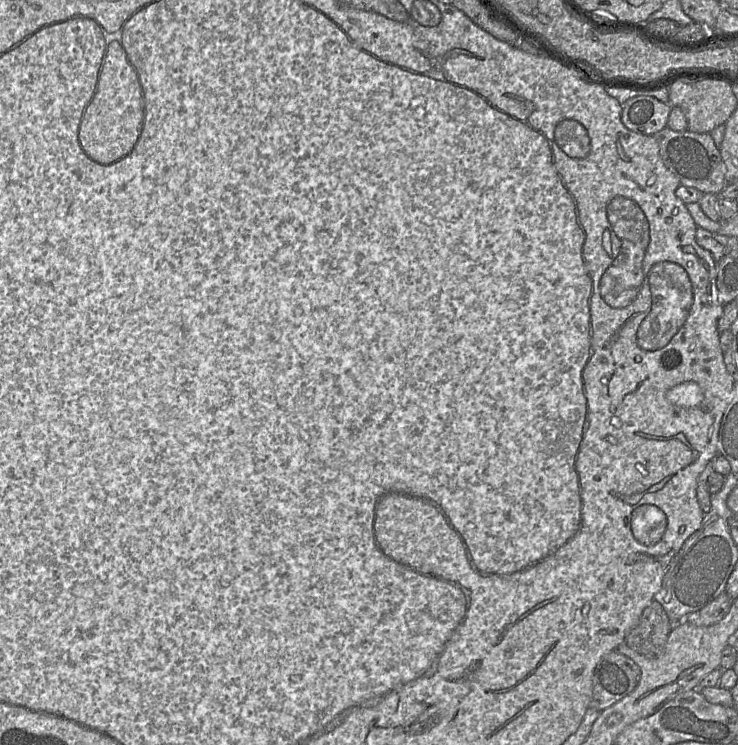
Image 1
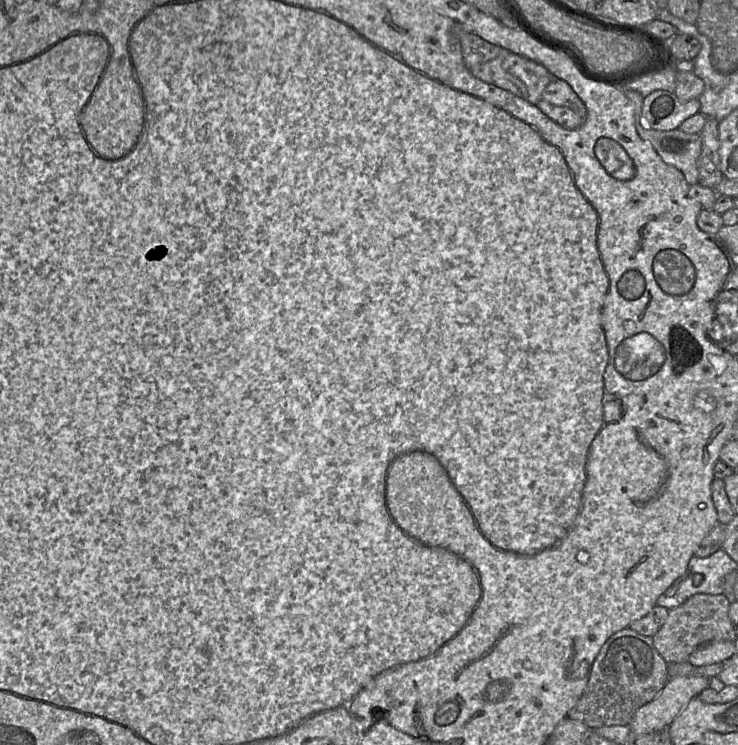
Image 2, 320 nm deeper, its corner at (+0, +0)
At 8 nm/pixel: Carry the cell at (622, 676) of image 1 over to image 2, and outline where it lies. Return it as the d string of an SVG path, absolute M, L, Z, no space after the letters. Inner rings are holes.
M624 628L601 647L592 664L584 693L567 716L590 728L627 726L635 712L652 701L667 681L667 663L654 648L652 637Z

